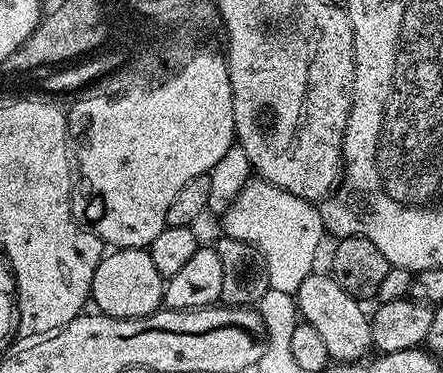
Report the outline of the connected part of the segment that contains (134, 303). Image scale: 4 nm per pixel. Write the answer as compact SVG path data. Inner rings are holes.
M128 248L127 250L111 249L103 253L100 264L96 268L96 276L92 276L90 297L97 313L107 314L113 318L139 318L155 314L164 302L164 279L156 272L156 264L152 264L149 249Z

